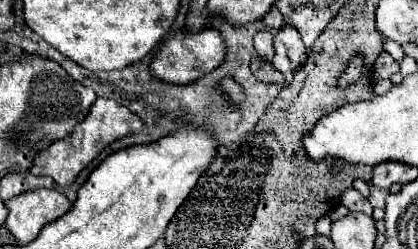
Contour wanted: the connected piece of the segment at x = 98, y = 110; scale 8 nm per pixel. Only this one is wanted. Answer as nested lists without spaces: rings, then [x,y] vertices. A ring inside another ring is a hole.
[[[97,98],[87,114],[87,118],[81,122],[81,126],[75,128],[75,132],[71,136],[67,136],[65,140],[53,142],[47,150],[43,150],[31,168],[31,174],[43,174],[43,176],[51,176],[59,186],[69,186],[75,182],[75,178],[79,176],[79,172],[83,168],[87,168],[91,164],[91,160],[95,156],[99,156],[99,152],[109,146],[111,142],[131,136],[135,132],[143,130],[143,122],[139,120],[137,114],[133,114],[131,110],[127,110],[125,106],[121,106],[115,100],[103,100]]]

